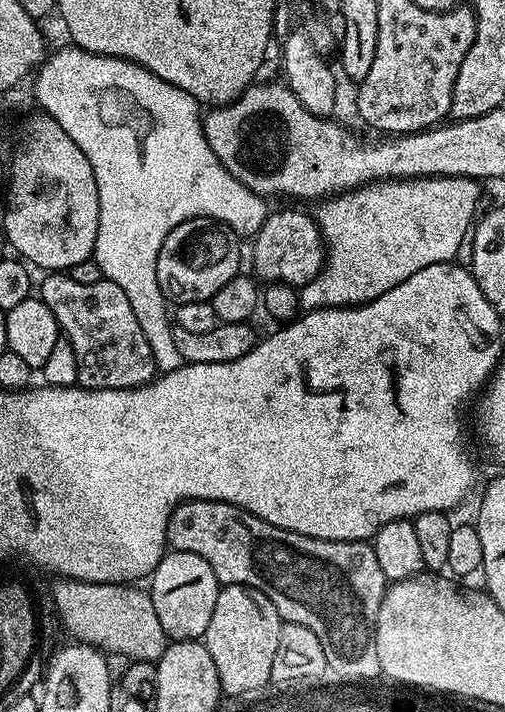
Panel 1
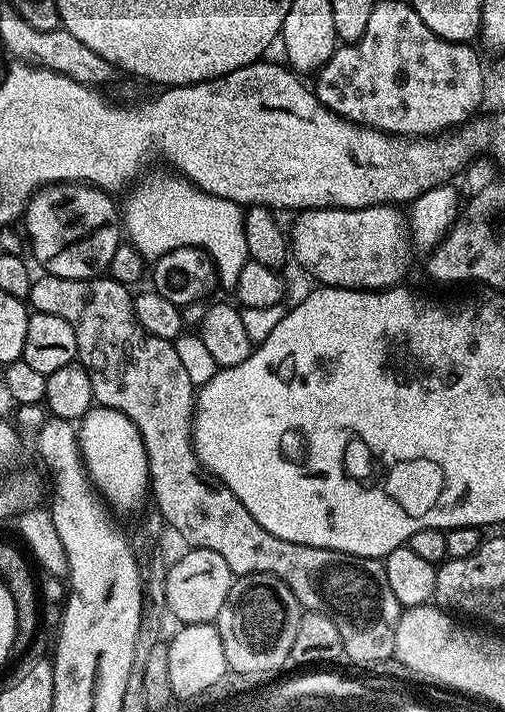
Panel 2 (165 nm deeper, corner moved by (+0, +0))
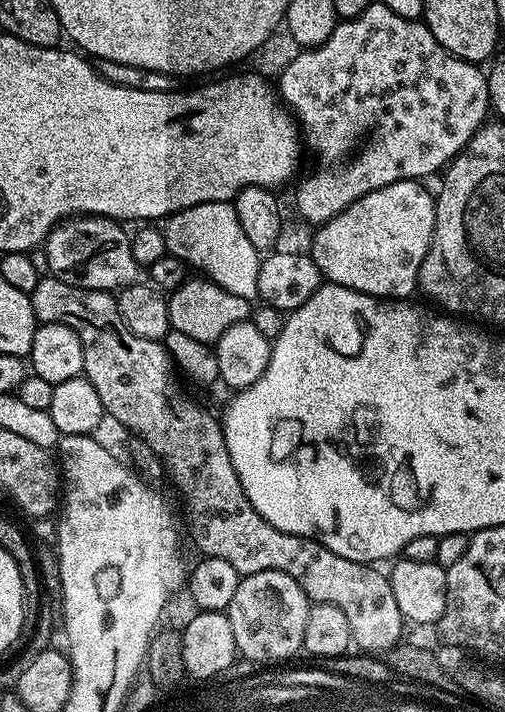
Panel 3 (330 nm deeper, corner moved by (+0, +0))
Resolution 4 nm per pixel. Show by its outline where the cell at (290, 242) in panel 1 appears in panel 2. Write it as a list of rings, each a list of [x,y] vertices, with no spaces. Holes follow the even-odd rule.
[[[377,206],[375,208],[309,208],[301,211],[300,216],[290,228],[290,256],[293,261],[296,260],[316,279],[321,285],[329,288],[359,288],[361,290],[383,290],[401,283],[400,271],[404,268],[404,246],[401,240],[396,236],[396,216],[395,209],[390,206]]]

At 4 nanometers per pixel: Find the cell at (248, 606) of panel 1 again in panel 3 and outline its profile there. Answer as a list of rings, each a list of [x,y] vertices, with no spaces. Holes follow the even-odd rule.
[[[262,570],[258,574],[241,576],[226,609],[237,653],[256,664],[266,664],[262,666],[276,666],[279,660],[301,655],[309,607],[308,595],[290,574]]]

